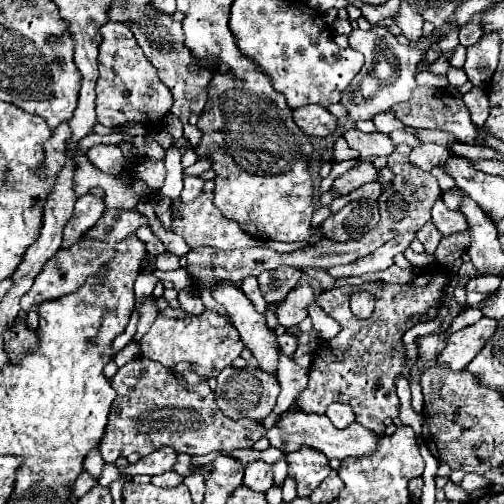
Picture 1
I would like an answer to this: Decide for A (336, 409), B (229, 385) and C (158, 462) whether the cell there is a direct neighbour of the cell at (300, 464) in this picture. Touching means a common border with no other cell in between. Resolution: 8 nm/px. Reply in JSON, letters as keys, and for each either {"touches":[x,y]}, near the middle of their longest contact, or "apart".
{"A":"apart","B":"apart","C":"apart"}

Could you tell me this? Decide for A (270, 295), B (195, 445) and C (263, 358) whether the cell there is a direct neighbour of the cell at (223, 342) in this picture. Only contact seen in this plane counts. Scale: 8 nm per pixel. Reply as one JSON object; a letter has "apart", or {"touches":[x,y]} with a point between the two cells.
{"A":"apart","B":{"touches":[157,360]},"C":{"touches":[236,330]}}

